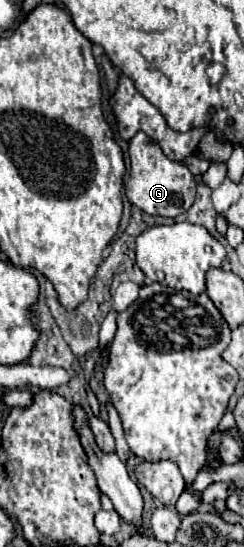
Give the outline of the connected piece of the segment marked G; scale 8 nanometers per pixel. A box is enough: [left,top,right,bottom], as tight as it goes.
[124,133,196,217]

